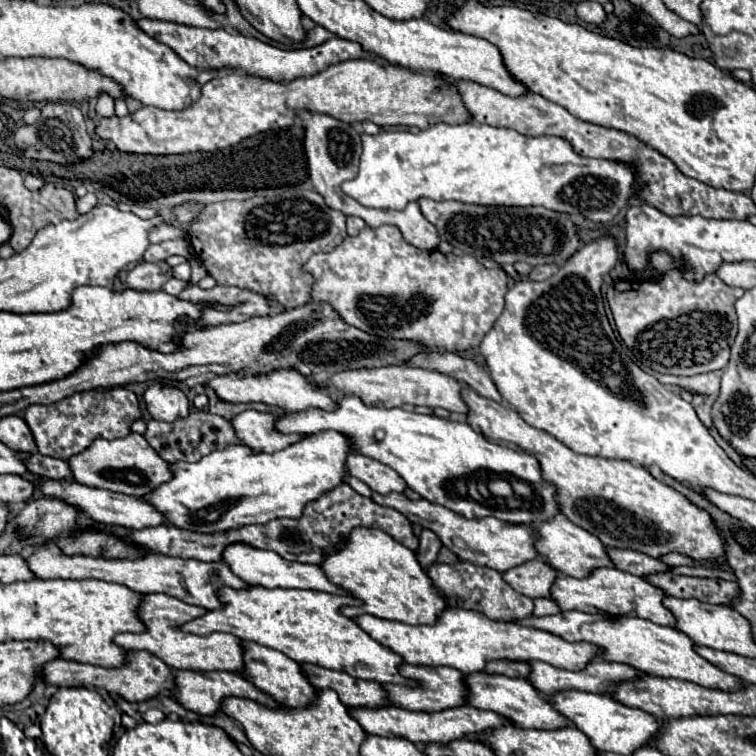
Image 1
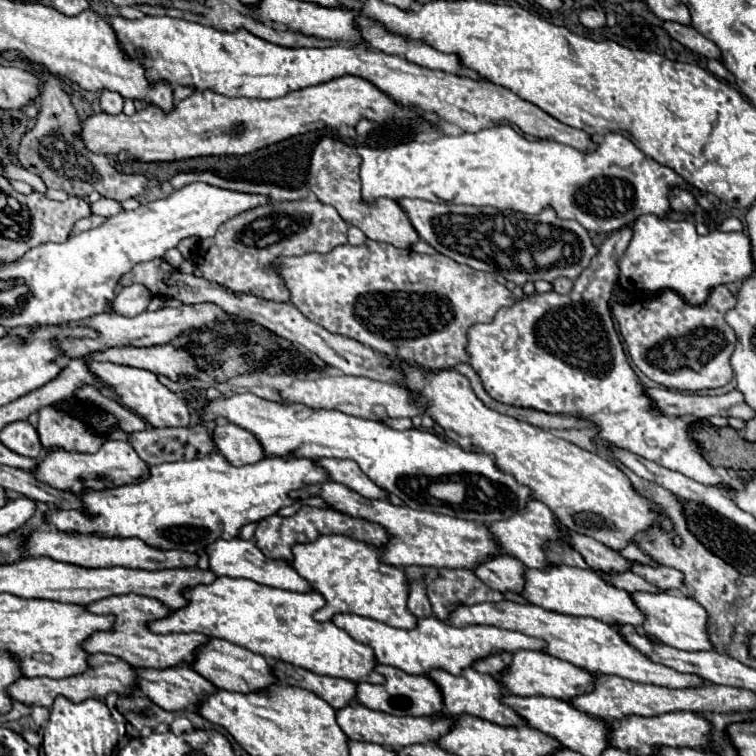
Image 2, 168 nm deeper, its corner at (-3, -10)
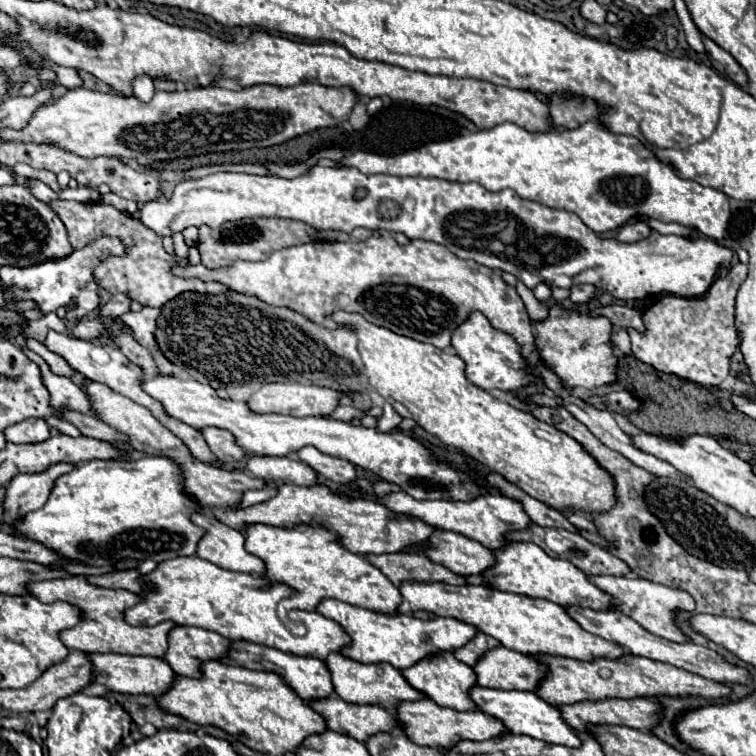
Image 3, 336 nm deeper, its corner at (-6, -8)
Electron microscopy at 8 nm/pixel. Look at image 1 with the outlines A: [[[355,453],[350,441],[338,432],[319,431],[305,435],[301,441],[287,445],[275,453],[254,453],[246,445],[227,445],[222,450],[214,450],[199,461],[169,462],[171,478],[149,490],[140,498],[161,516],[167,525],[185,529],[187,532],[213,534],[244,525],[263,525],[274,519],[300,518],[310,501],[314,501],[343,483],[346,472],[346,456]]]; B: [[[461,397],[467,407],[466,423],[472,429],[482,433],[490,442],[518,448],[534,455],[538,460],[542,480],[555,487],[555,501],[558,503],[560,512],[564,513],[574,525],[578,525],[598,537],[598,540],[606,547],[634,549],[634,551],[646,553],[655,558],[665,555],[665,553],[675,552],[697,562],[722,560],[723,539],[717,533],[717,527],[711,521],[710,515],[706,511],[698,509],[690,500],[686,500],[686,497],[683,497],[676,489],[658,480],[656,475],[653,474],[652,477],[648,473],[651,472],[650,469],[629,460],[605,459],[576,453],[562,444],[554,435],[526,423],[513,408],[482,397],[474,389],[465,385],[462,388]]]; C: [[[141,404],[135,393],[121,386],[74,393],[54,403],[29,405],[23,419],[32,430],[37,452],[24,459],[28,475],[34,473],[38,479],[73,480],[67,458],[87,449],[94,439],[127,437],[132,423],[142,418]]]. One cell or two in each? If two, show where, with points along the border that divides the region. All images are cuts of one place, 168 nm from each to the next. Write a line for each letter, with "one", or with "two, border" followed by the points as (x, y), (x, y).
A: one
B: one
C: two, border (37, 452), (52, 456), (66, 460)

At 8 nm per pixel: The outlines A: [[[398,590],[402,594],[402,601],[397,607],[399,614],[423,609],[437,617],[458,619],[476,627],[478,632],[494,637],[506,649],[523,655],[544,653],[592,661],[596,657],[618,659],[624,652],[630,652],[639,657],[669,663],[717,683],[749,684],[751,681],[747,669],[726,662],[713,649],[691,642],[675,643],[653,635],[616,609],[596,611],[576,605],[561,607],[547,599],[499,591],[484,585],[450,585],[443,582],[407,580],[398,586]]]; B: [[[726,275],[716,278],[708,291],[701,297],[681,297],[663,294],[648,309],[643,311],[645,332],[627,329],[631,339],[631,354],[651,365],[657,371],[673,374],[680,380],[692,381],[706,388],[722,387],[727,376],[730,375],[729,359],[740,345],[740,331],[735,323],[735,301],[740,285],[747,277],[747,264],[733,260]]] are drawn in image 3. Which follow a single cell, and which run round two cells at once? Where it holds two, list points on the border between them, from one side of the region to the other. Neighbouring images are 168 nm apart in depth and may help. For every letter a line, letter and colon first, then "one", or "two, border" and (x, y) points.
A: two, border (565, 607), (565, 611), (585, 630), (615, 642), (625, 651)
B: one

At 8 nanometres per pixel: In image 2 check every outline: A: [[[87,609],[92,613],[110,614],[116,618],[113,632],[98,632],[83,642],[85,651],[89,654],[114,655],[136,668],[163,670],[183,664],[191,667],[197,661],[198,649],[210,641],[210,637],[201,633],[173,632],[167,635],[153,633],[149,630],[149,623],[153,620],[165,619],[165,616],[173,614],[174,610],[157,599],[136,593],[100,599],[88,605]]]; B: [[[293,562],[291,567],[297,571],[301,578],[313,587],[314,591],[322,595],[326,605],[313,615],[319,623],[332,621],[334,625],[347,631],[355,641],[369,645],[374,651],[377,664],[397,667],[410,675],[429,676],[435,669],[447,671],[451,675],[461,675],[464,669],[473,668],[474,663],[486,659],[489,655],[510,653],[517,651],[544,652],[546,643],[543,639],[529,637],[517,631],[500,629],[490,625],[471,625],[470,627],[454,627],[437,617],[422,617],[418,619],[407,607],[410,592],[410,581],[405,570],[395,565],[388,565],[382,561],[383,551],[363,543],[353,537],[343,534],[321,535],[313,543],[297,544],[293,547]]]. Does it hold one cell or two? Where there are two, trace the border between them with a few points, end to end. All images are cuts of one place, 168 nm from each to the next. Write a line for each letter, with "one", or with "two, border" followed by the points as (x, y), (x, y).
A: one
B: two, border (418, 619), (413, 628), (407, 629), (352, 613), (336, 614), (332, 620)

